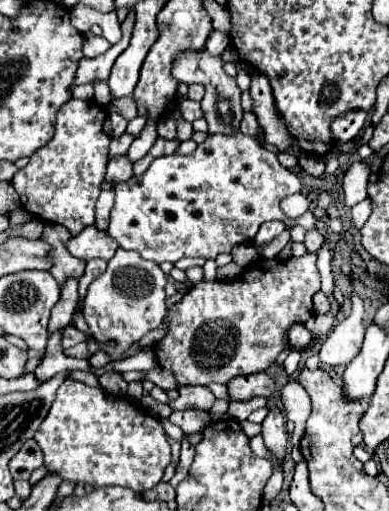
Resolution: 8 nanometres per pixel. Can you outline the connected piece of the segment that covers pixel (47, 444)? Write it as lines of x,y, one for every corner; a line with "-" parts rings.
65,379
63,385
57,389
55,401
33,439
39,443
39,447
45,455
43,465
47,469
47,473
59,475
61,481
69,481
73,485
87,483
95,489
119,485
119,487
129,487
137,493
147,491
161,481
165,467
171,463
169,437
157,417
151,417
139,405
135,407
127,397
111,395
99,385
89,387
75,379

